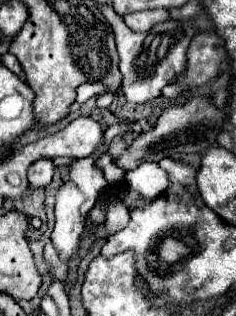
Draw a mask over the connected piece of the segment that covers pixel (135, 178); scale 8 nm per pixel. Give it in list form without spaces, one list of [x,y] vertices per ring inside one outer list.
[[[143,164],[133,172],[127,172],[125,180],[145,198],[157,198],[171,186],[167,172],[159,164]]]

